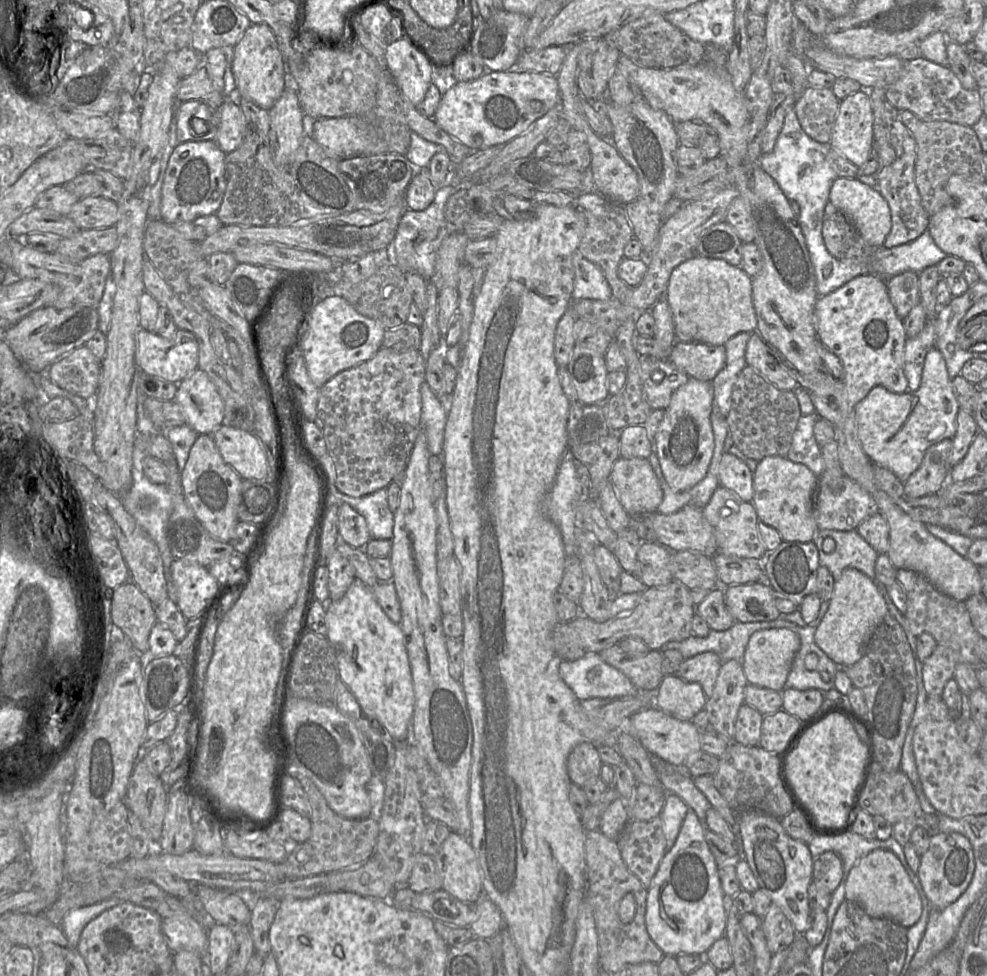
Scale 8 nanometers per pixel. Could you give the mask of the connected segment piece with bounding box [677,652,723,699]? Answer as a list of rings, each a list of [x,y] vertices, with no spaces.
[[[704,652],[684,659],[677,675],[688,682],[700,684],[708,699],[712,695],[722,663],[717,654]]]

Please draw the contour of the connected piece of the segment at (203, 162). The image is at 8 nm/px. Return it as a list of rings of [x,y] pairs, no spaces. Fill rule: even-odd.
[[[191,141],[176,145],[162,184],[162,220],[167,223],[191,222],[218,211],[227,186],[225,155],[215,141]]]

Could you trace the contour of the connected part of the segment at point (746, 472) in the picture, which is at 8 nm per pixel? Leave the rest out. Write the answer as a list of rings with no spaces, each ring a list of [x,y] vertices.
[[[723,453],[718,469],[720,485],[737,494],[743,501],[753,499],[753,472],[742,460],[730,453]]]

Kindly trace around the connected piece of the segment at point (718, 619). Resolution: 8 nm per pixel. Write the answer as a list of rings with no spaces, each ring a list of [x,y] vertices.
[[[717,586],[696,606],[698,613],[709,625],[711,630],[724,631],[735,622],[725,603],[723,587]]]

